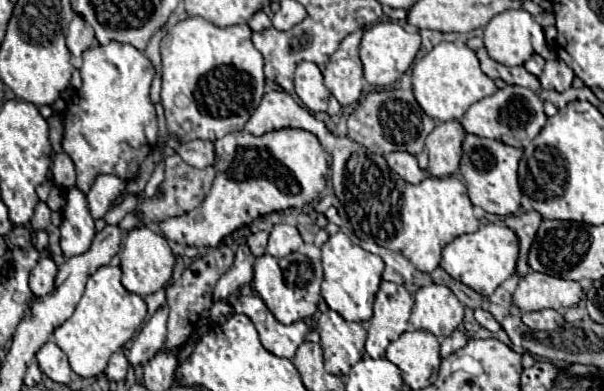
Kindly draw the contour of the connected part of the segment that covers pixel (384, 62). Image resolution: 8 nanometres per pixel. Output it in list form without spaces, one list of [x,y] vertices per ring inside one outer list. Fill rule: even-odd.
[[[385,21],[385,23],[375,23],[363,33],[361,45],[359,45],[359,57],[363,61],[363,71],[365,79],[371,85],[377,87],[387,87],[395,81],[401,79],[401,75],[411,67],[417,51],[421,47],[421,37],[417,31],[405,31],[401,25]]]

